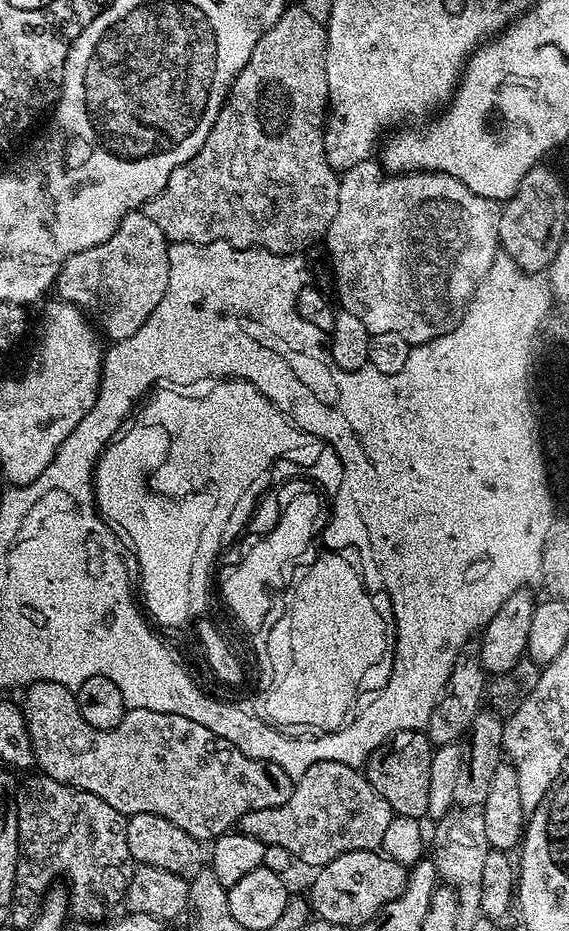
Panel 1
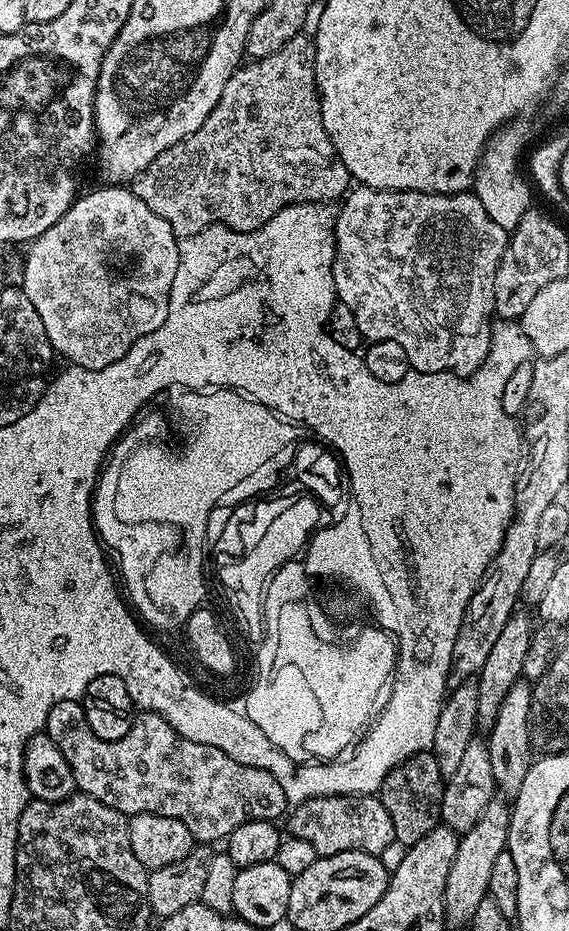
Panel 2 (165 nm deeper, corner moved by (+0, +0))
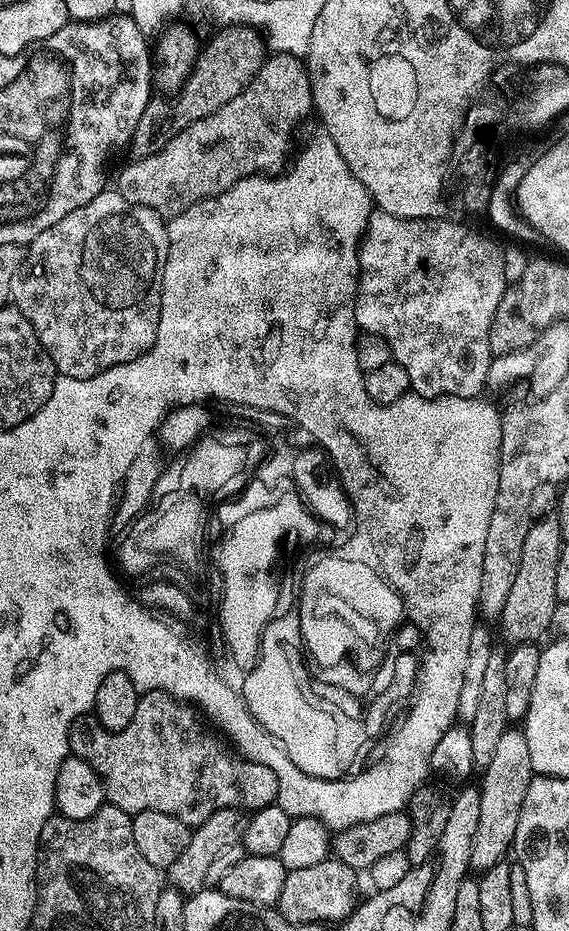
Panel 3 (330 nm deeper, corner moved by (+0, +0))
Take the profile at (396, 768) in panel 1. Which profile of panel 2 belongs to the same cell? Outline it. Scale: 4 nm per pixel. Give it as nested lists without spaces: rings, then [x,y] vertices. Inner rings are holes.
[[[431,751],[420,752],[404,764],[400,764],[383,780],[379,790],[380,800],[394,823],[395,840],[409,848],[421,841],[430,830],[439,827],[442,794],[445,779],[438,768],[437,759]]]

